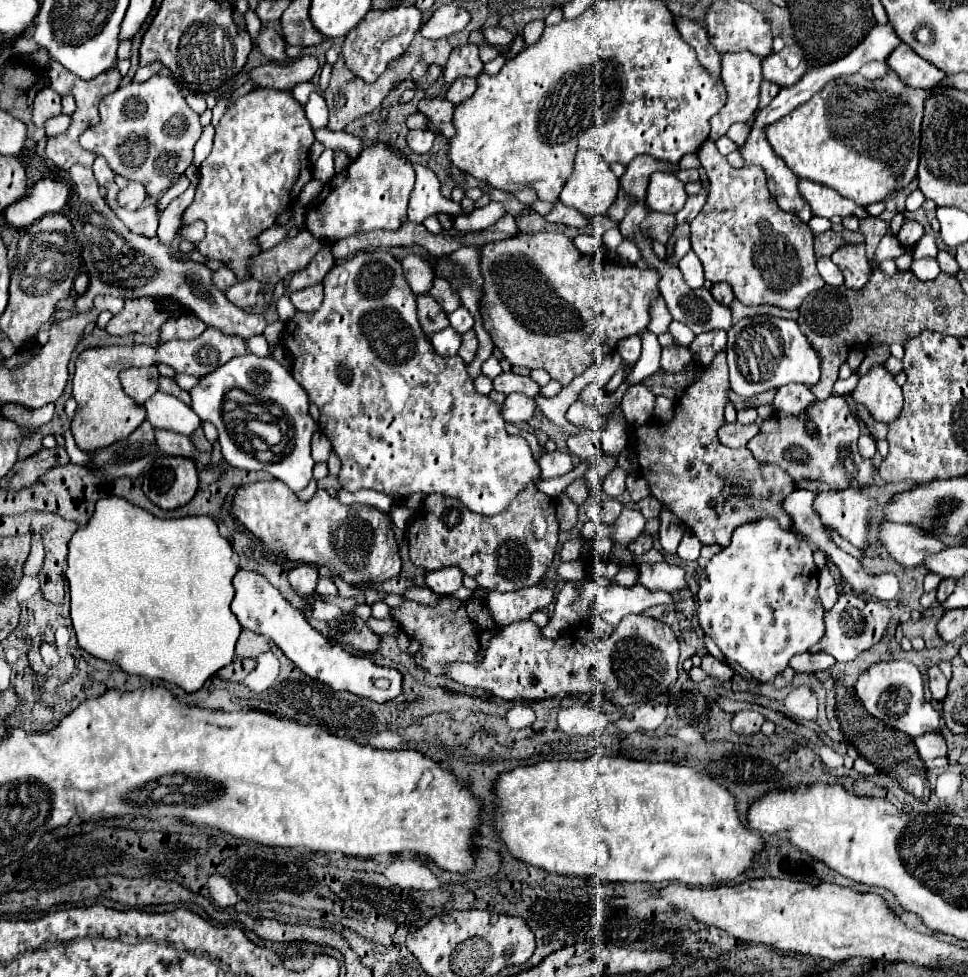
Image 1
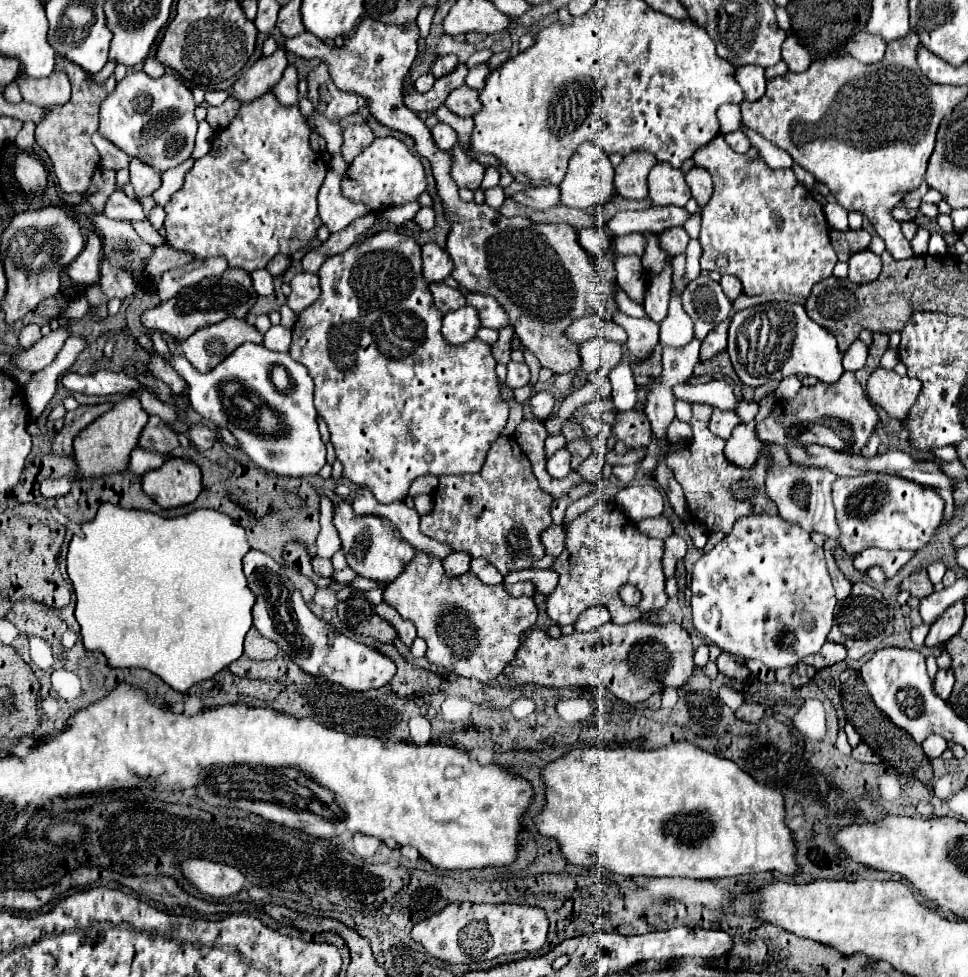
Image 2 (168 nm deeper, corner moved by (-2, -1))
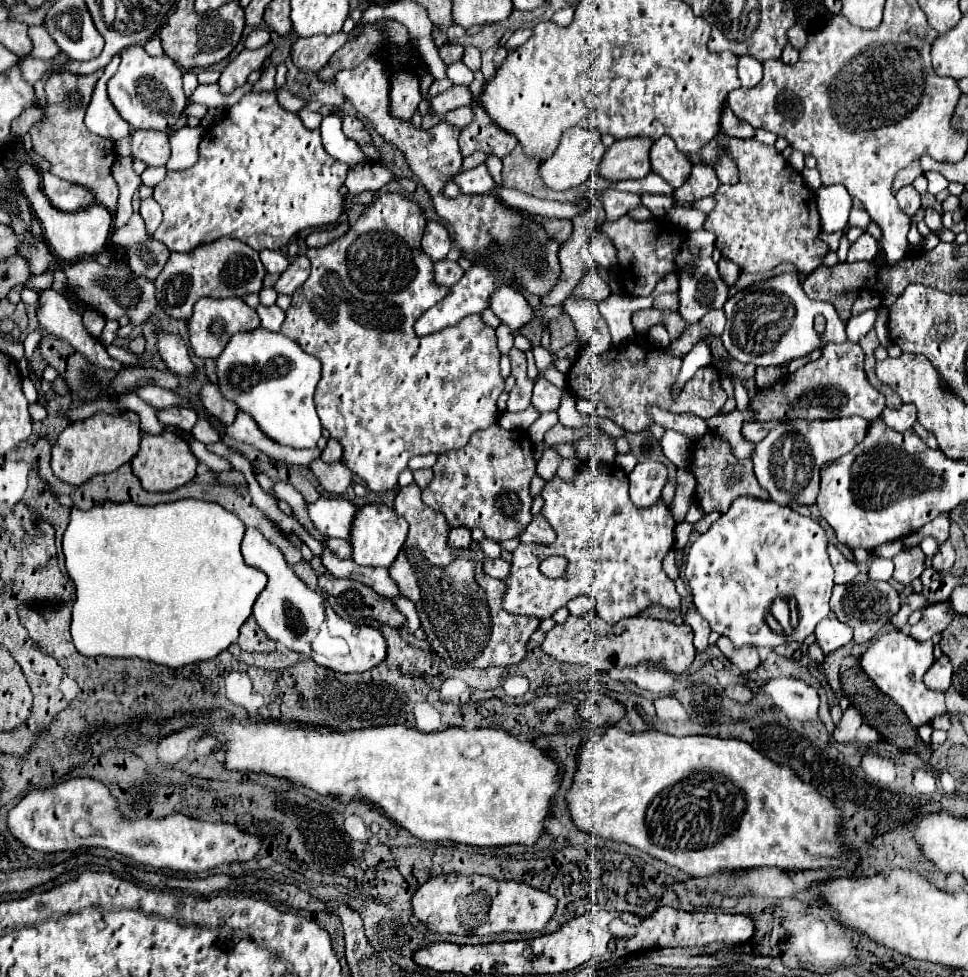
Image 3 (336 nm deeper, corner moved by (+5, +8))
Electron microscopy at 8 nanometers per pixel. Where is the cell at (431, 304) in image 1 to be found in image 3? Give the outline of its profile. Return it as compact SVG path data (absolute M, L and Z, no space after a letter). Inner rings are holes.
M441 259L435 263L435 283L437 285L445 285L445 287L453 287L463 275L463 269L457 261L449 261L449 259Z

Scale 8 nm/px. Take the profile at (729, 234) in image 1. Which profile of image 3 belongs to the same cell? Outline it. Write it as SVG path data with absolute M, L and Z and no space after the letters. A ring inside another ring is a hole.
M713 139L713 143L701 151L705 163L717 159L715 147L719 143L727 145L739 167L739 181L717 189L717 205L705 223L705 229L715 231L715 245L723 257L733 259L733 263L747 273L767 273L781 263L791 263L799 273L817 269L829 249L819 239L821 221L815 193L805 185L801 173L795 171L775 147L763 145L757 139Z

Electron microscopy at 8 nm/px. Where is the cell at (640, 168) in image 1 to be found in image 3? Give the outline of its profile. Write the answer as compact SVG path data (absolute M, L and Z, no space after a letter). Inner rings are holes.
M645 137L617 139L611 147L607 147L597 171L609 181L643 179L651 173L649 163L651 145L653 141Z

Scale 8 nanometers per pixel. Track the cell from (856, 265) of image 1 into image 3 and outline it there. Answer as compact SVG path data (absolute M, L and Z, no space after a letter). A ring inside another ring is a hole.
M863 233L851 247L849 247L849 255L847 255L847 263L855 263L855 261L873 261L875 255L879 251L879 241L869 235Z

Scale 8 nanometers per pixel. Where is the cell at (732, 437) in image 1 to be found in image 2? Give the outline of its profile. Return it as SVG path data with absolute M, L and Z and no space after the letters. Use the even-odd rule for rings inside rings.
M714 408L712 418L710 418L710 432L716 434L718 438L722 438L722 440L728 440L732 430L738 424L742 424L742 420L734 412L722 412L722 410Z

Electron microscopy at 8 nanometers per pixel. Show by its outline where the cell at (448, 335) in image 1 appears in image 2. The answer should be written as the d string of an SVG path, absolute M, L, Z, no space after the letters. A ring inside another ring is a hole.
M464 306L464 308L444 316L442 338L448 344L460 346L460 344L466 344L468 340L472 340L476 336L478 328L480 328L480 322L478 322L476 310L470 308L470 306Z

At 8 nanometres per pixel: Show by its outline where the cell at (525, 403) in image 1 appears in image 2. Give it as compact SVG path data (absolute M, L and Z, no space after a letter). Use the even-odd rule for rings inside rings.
M536 392L530 400L530 410L536 420L546 420L554 406L554 396L550 392Z

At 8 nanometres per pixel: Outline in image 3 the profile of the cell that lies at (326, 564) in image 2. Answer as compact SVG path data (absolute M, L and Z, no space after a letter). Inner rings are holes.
M329 539L329 547L331 547L331 551L333 551L337 557L341 557L341 559L343 559L343 557L349 559L351 553L353 553L351 543L345 541L345 539Z

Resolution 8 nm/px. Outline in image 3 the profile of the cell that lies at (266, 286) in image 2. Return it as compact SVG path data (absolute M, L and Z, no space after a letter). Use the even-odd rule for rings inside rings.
M271 249L261 251L261 261L265 263L267 273L281 273L289 265L289 259L281 251L271 251Z

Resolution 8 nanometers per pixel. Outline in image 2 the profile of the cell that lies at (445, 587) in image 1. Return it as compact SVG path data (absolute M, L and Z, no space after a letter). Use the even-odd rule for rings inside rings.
M452 552L442 560L444 572L452 578L458 578L470 570L470 556L464 552Z

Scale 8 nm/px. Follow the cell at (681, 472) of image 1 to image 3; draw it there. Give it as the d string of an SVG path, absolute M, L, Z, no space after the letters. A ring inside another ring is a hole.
M707 433L705 437L701 437L695 443L695 451L691 457L691 471L697 479L695 495L697 495L697 501L705 513L711 513L711 511L725 513L729 509L729 505L741 495L751 495L757 499L769 499L767 491L761 489L761 485L757 483L757 479L753 475L751 459L735 457L731 453L729 443L717 435L713 435L713 433Z

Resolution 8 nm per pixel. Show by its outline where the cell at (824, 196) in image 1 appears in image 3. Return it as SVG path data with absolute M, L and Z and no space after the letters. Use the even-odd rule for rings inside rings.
M927 209L925 211L925 223L927 223L927 227L931 229L931 231L935 231L935 233L941 233L943 231L943 217L941 217L941 213L937 213L935 209Z

